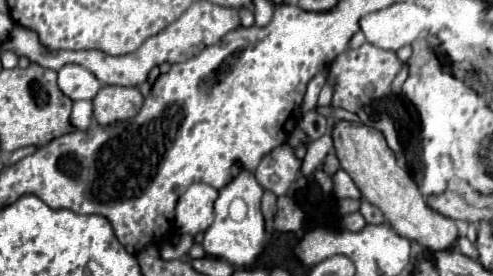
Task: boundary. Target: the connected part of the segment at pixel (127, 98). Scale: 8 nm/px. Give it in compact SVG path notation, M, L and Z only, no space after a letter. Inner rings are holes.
M103 86L93 100L93 116L99 124L129 120L137 116L141 104L143 104L143 96L139 88Z

